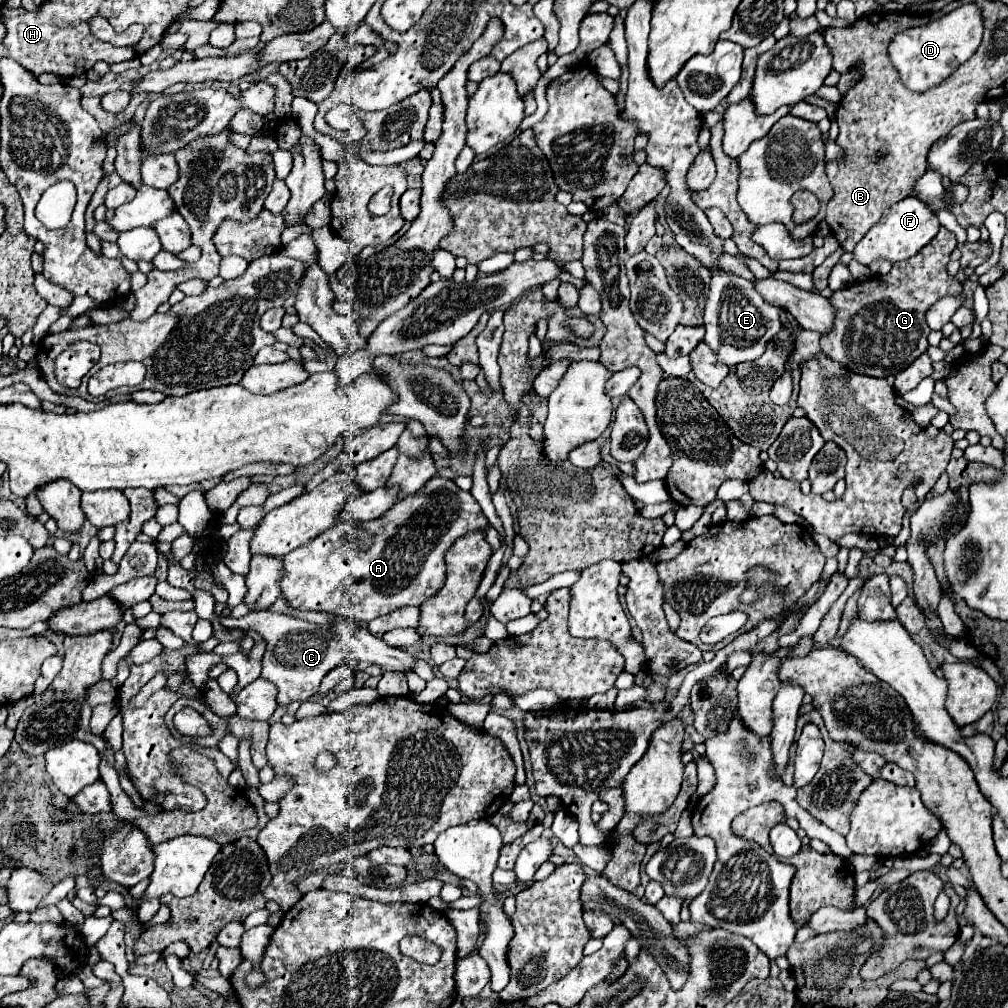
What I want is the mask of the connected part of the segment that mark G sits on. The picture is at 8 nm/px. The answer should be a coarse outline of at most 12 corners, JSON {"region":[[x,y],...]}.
{"region":[[940,227],[888,275],[834,291],[822,353],[888,377],[928,349],[926,311],[962,291]]}

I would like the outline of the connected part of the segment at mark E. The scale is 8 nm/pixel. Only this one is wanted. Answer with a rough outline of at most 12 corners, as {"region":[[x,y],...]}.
{"region":[[714,269],[704,343],[734,367],[760,357],[780,309]]}

